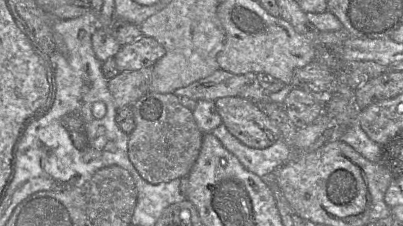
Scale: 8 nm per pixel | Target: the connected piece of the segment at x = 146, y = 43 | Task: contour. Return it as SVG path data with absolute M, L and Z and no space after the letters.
M142 35L132 43L122 46L114 58L120 73L152 67L165 53L165 48L157 40Z

